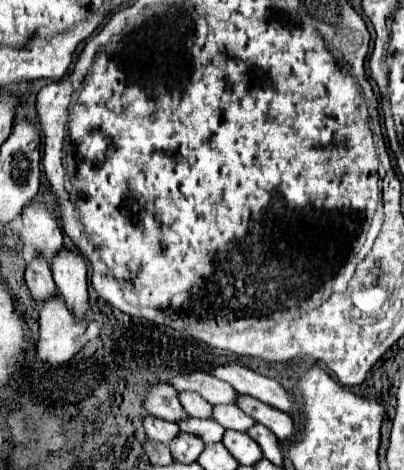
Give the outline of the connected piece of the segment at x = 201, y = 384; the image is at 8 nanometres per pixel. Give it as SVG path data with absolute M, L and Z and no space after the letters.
M195 370L191 374L183 374L183 376L173 376L167 384L171 384L173 388L181 390L193 390L197 394L201 394L209 404L235 404L237 400L237 392L223 380L217 380L215 376Z

